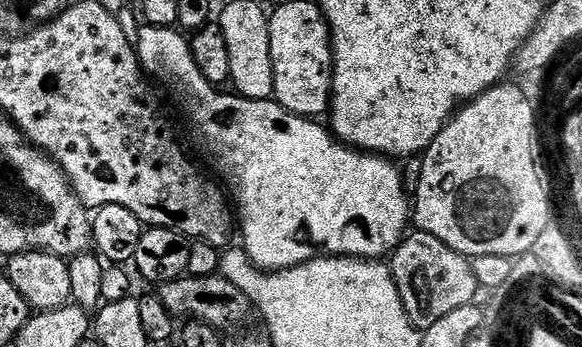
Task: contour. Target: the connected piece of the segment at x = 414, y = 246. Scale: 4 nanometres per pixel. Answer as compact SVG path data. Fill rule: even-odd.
M411 231L394 249L393 260L392 275L402 305L411 322L420 330L431 328L440 322L440 318L444 318L444 314L452 314L452 310L460 310L460 306L474 304L474 295L479 295L480 289L476 274L472 274L470 260L427 232Z

